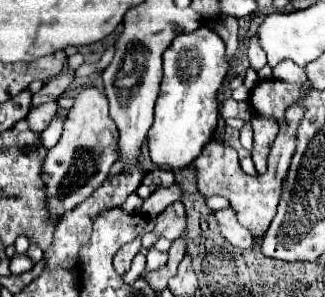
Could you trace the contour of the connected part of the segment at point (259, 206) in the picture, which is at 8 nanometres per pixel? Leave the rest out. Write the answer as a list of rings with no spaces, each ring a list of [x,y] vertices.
[[[302,98],[296,100],[294,104],[290,104],[290,108],[284,114],[284,122],[280,124],[280,132],[274,140],[274,146],[270,150],[270,160],[268,160],[268,170],[264,174],[256,174],[256,176],[248,176],[240,164],[238,164],[238,152],[230,146],[218,144],[216,140],[210,140],[210,144],[206,144],[206,148],[200,152],[200,156],[192,162],[196,168],[196,186],[204,196],[224,196],[228,198],[230,206],[236,210],[238,214],[238,222],[252,232],[254,238],[254,246],[260,248],[260,240],[266,232],[266,228],[270,226],[274,214],[276,214],[276,206],[280,200],[280,192],[282,192],[282,180],[290,168],[290,160],[294,156],[294,148],[296,148],[296,130],[298,124],[302,122],[304,116],[304,102]]]

